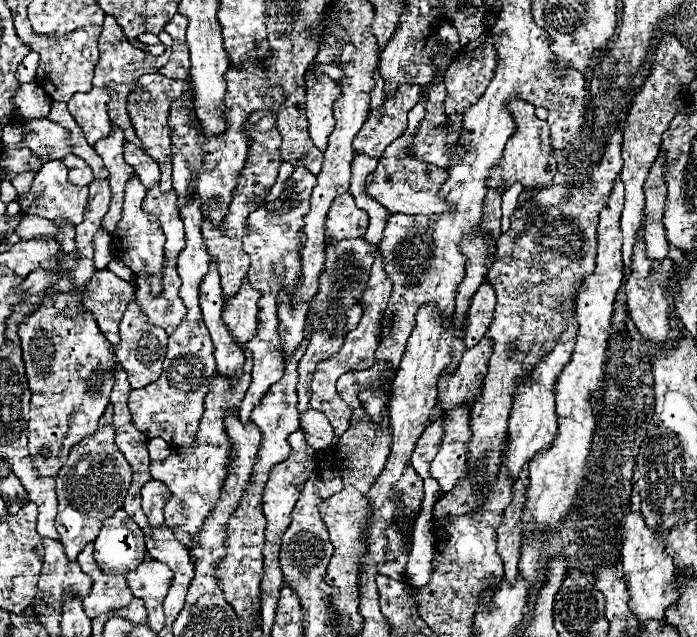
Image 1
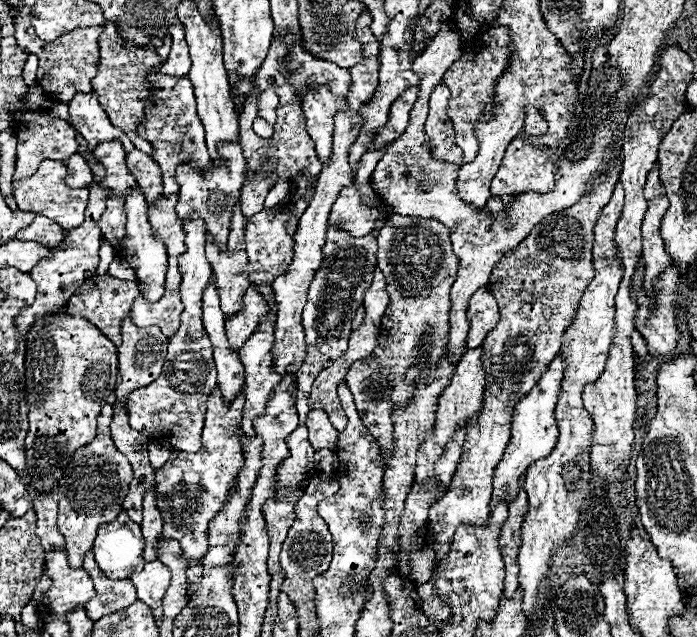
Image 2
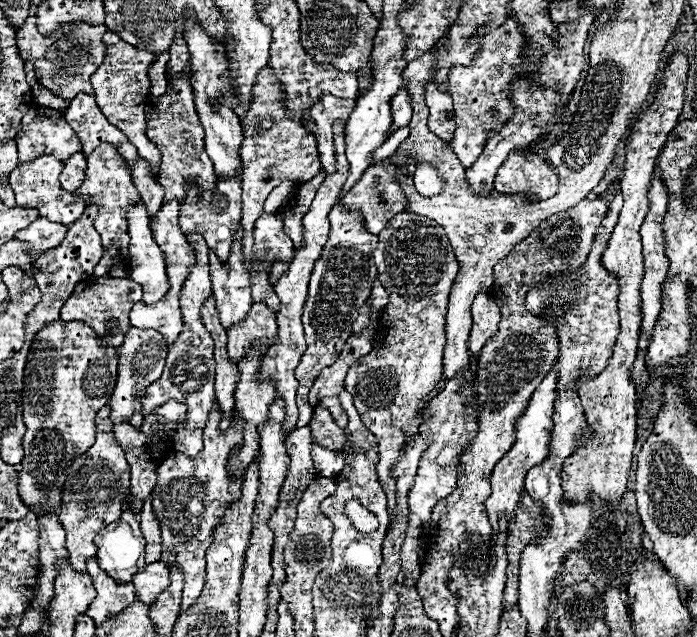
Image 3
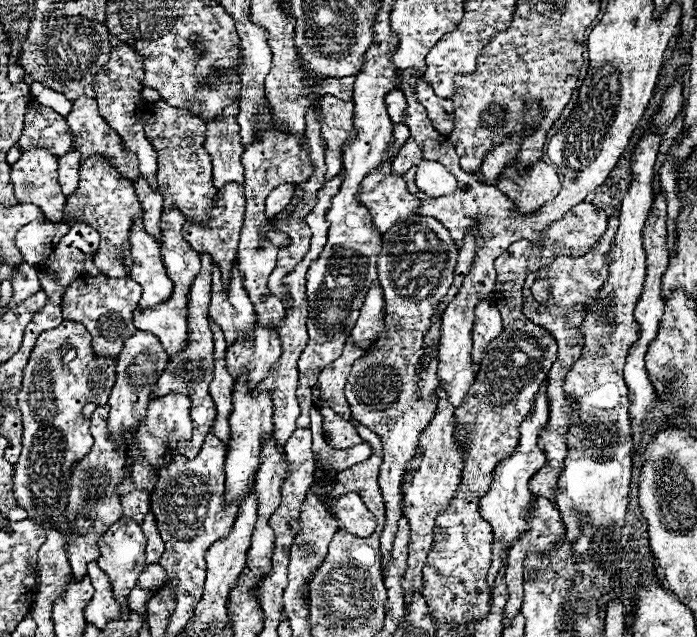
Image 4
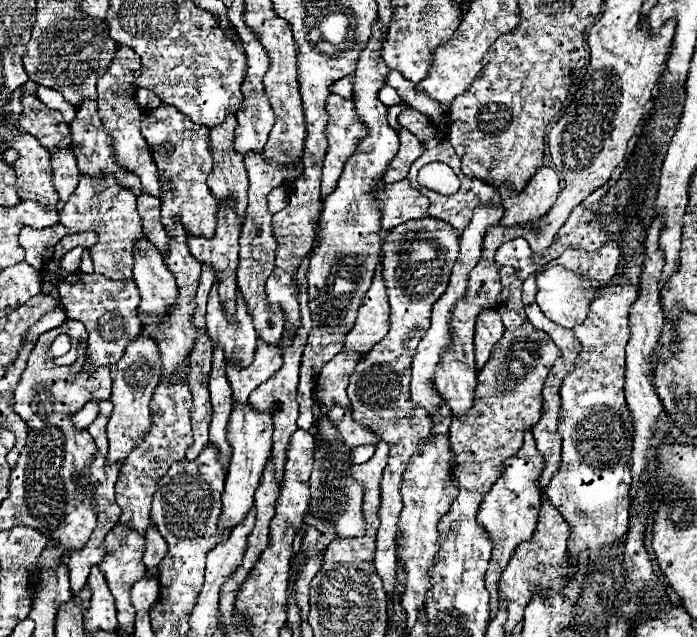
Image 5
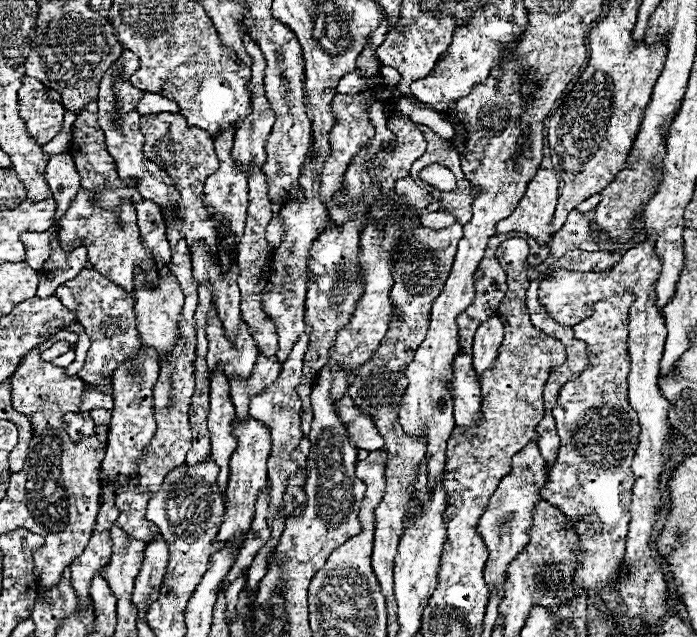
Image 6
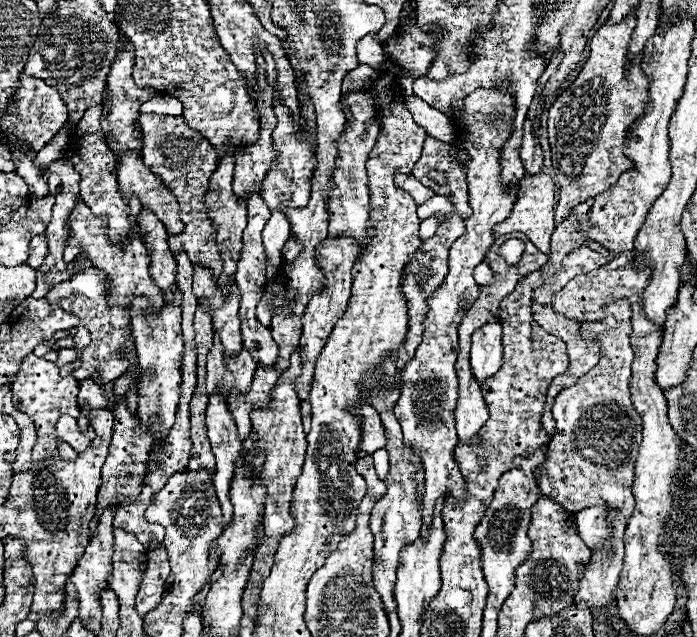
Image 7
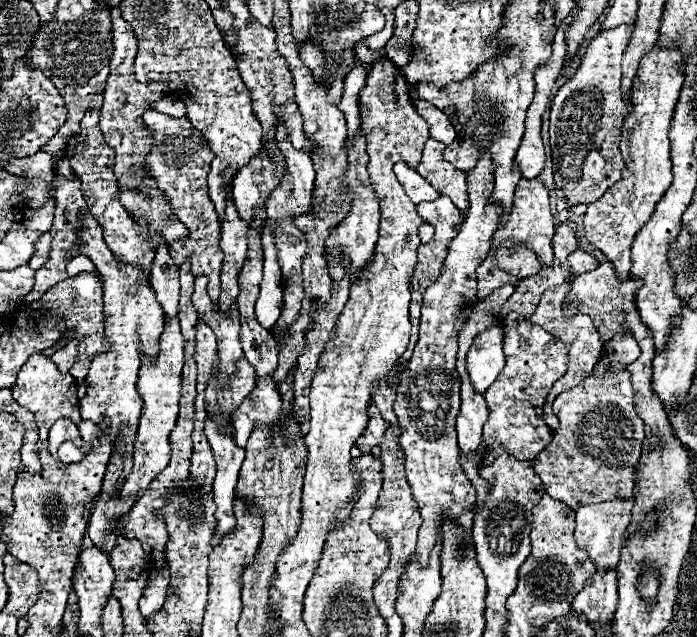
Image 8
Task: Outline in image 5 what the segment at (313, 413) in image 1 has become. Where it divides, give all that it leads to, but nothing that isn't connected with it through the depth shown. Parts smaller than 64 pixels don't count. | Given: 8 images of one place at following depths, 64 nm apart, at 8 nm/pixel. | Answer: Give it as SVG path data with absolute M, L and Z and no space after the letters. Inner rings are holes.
M326 408L324 412L328 412L328 418L336 424L338 432L342 434L342 440L348 448L354 446L376 446L378 444L378 436L368 428L358 424L352 418L352 410L350 408Z

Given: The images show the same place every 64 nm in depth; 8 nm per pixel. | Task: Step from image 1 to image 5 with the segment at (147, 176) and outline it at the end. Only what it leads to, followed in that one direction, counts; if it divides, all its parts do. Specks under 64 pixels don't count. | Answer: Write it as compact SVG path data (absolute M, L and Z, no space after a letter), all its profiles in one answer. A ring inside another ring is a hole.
M140 194L138 196L138 212L142 218L142 228L146 238L164 254L168 250L168 236L160 222L160 198Z

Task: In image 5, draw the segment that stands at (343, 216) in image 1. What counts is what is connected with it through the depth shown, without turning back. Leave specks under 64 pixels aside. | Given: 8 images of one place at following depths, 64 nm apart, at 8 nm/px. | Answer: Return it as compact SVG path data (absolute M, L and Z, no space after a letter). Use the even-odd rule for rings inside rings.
M400 180L394 184L378 184L378 208L382 212L382 228L392 230L394 226L412 220L412 218L426 218L430 200L414 190L408 180Z

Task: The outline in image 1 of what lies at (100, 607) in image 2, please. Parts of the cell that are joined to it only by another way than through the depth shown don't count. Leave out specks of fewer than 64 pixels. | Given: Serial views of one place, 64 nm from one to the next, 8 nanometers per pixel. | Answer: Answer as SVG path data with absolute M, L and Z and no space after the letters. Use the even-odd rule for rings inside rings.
M88 544L84 552L78 556L78 564L82 572L86 572L92 578L92 592L82 600L84 612L88 618L96 618L110 610L120 610L130 604L132 590L126 586L124 576L108 576L98 568L98 564L92 558L94 544Z

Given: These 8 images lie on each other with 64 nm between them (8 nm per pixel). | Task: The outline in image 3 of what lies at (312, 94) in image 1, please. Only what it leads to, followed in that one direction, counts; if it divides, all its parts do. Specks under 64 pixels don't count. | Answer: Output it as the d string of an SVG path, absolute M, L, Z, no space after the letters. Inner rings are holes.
M324 94L306 112L306 130L310 130L316 136L320 162L326 168L326 172L334 172L334 168L336 168L332 126L336 122L346 122L354 110L354 104L356 104L354 100L344 100L344 98L332 96L332 94Z

